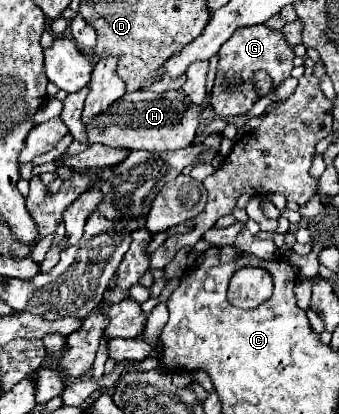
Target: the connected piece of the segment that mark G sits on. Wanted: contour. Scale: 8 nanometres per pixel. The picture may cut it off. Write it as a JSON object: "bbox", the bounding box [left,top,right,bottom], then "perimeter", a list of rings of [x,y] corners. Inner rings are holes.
{"bbox":[211,24,293,116],"perimeter":[[[263,24],[255,28],[239,28],[219,50],[219,64],[215,74],[215,84],[211,90],[211,106],[219,116],[237,116],[247,114],[255,102],[261,98],[251,84],[255,72],[267,72],[273,80],[273,92],[277,86],[291,76],[293,70],[293,48],[287,46],[279,30],[269,30]]]}

